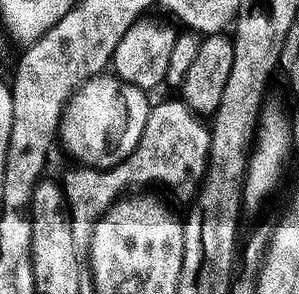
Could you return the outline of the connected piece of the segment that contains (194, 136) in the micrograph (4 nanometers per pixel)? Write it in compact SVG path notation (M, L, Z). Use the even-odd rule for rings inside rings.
M164 100L161 104L153 103L148 110L146 130L138 146L127 158L114 168L89 168L72 166L62 179L64 199L68 206L68 215L72 221L72 234L77 249L84 250L92 243L96 224L105 212L121 199L123 188L131 184L165 184L168 188L180 188L195 197L204 182L204 173L208 170L208 155L212 133L209 125L204 124L199 115L187 104L176 100Z

